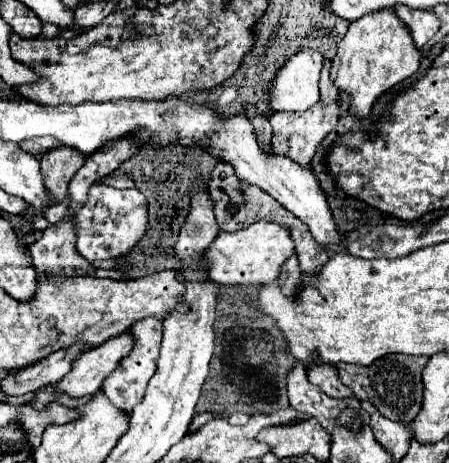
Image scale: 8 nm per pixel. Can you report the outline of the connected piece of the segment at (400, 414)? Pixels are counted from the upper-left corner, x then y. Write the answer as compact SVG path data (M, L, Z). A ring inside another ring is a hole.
M384 355L376 359L372 365L348 365L338 363L334 365L338 371L340 381L354 391L354 395L360 401L372 401L376 409L386 415L388 419L402 421L410 425L410 421L416 417L416 411L420 411L422 401L422 369L428 357L410 357L410 355Z

